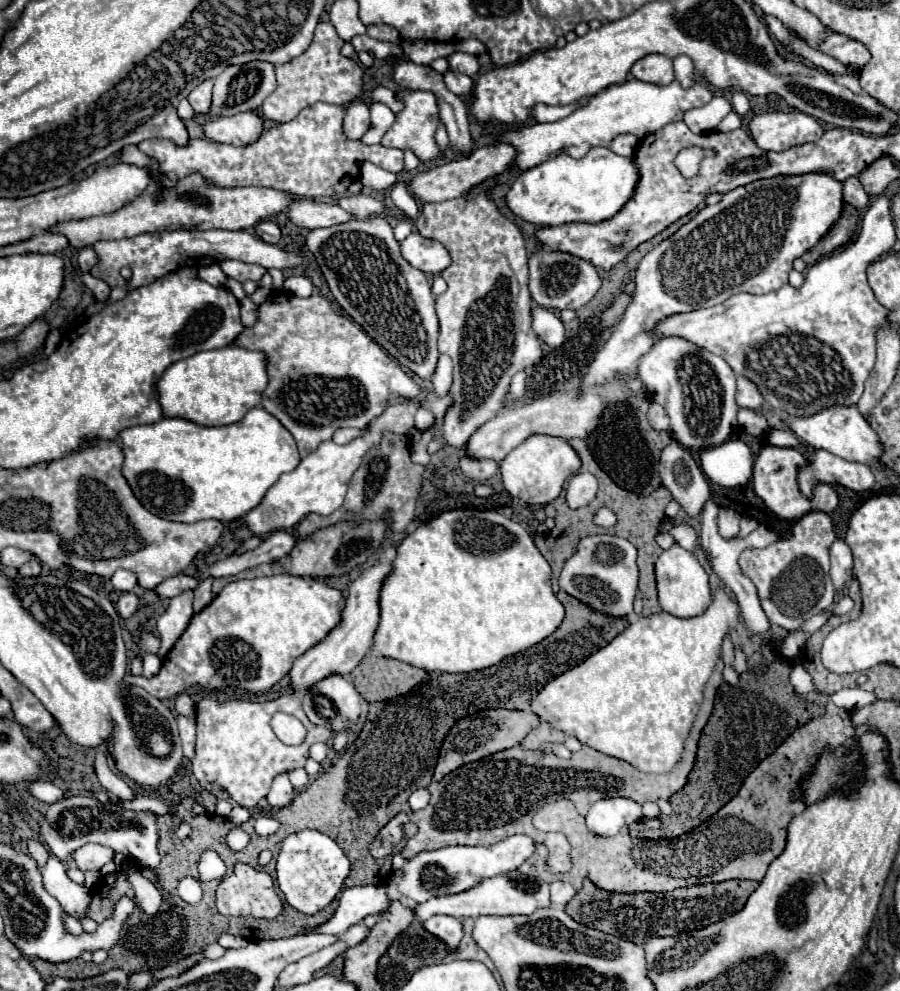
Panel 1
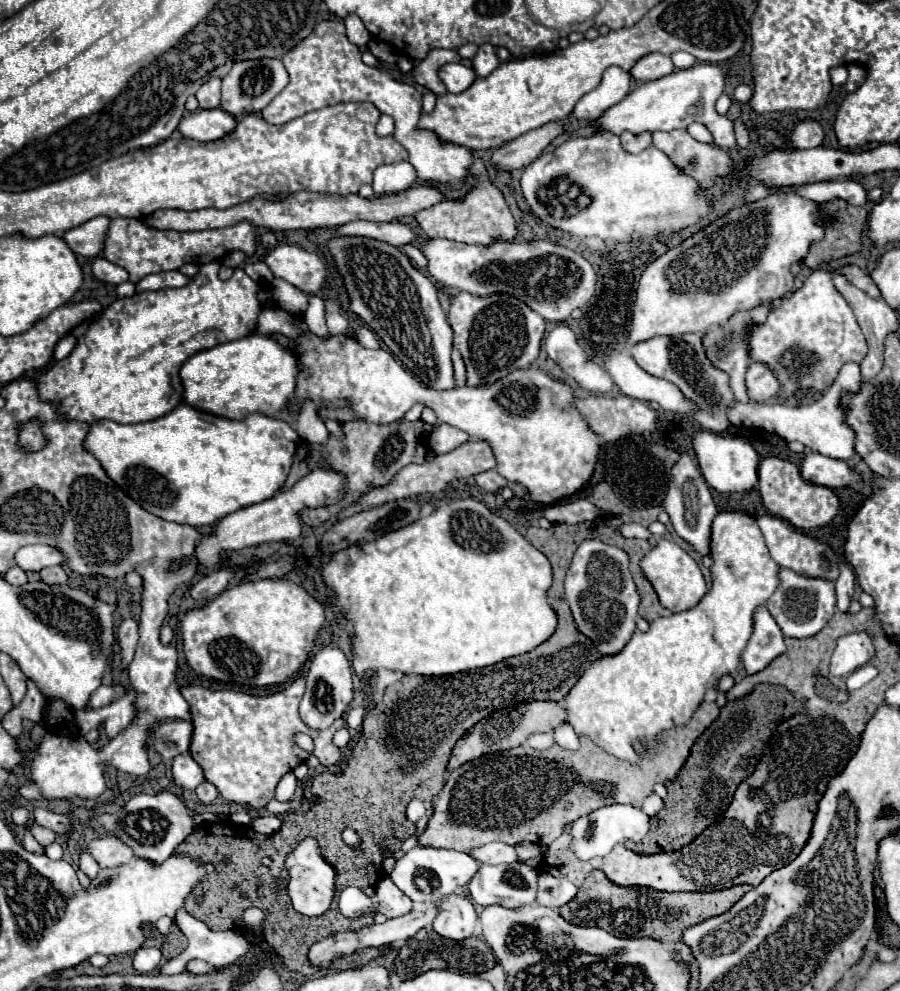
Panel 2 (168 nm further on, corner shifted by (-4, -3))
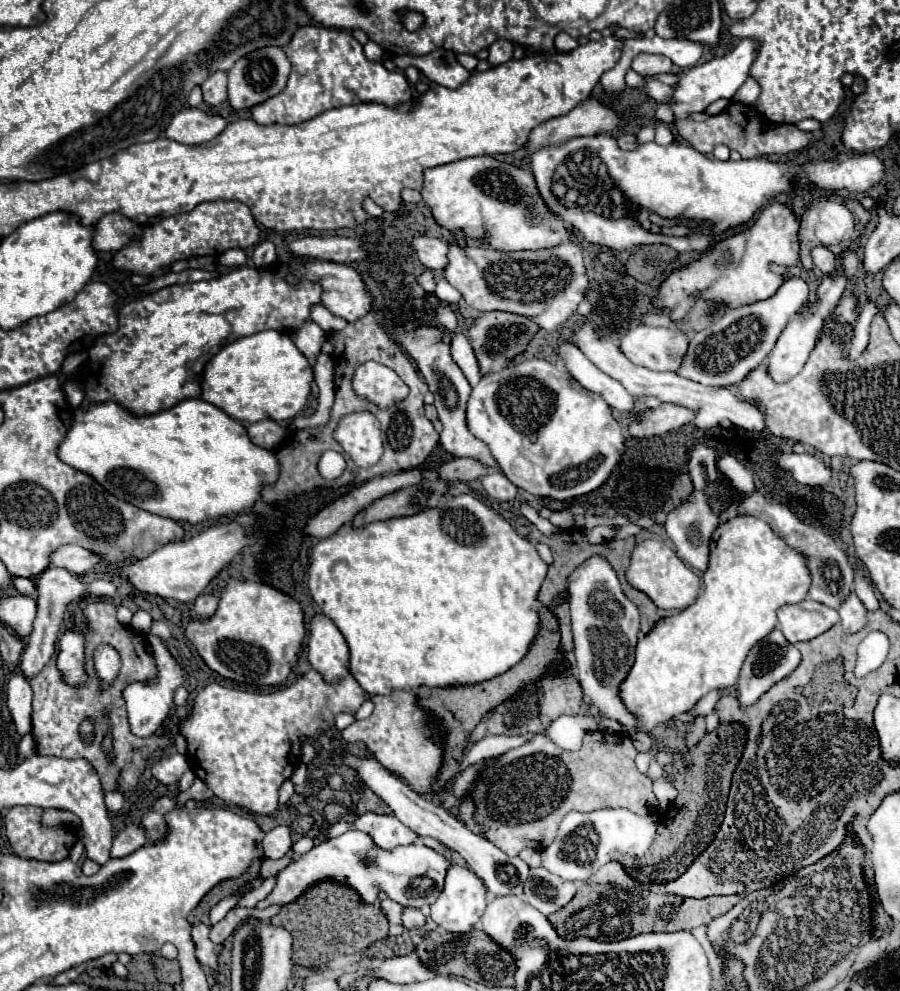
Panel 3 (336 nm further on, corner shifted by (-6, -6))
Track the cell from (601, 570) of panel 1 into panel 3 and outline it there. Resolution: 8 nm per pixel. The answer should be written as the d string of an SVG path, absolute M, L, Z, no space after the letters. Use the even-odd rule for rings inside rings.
M594 555L584 561L570 575L570 613L572 613L572 635L578 681L586 701L592 705L596 715L622 723L626 733L638 731L638 719L626 711L620 697L620 685L634 665L634 649L640 631L640 615L636 605L622 593L616 571L610 563Z

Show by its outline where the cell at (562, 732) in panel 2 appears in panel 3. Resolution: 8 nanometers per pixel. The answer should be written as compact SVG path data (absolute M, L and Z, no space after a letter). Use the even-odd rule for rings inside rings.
M586 713L580 715L560 715L550 723L550 727L544 731L544 735L566 751L578 751L582 747L582 739L586 733L592 733L598 729L598 723Z

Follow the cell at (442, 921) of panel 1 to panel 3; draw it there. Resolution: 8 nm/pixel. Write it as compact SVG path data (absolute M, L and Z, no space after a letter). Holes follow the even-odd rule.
M450 865L448 873L446 873L444 889L442 889L440 897L432 903L432 915L430 917L442 929L446 929L450 933L468 933L480 921L484 907L486 907L486 901L488 901L488 891L484 887L484 881L478 875L474 875L468 867Z

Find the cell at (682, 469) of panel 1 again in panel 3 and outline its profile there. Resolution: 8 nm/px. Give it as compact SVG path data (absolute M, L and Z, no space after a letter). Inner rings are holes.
M694 459L690 461L690 479L694 483L694 497L686 503L682 503L680 507L676 507L664 527L666 527L666 533L668 537L672 539L674 543L674 549L676 549L676 555L692 569L698 569L698 571L706 571L708 567L708 543L710 543L710 537L714 533L714 529L718 527L718 517L710 511L708 503L706 503L706 497L704 497L704 487L706 487L706 477L702 475L702 467L698 467L698 463L694 463Z

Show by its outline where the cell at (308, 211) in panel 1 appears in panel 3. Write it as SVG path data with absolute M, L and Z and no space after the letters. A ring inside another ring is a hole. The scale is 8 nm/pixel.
M416 237L412 241L414 251L418 253L420 263L430 269L430 271L438 271L444 269L448 263L448 243L434 239L434 237Z

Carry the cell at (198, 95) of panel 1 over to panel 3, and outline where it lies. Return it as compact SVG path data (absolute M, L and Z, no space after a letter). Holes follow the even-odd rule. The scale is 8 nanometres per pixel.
M216 71L214 75L210 75L204 83L202 83L202 93L204 93L204 101L210 107L220 105L222 101L226 101L226 73L224 71Z

